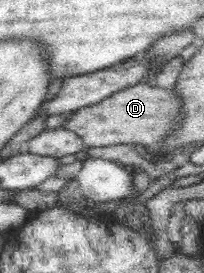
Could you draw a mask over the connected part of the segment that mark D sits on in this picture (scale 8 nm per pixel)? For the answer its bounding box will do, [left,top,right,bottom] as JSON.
[61,83,182,149]

